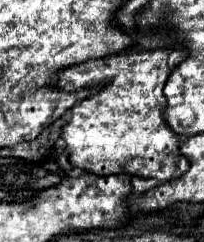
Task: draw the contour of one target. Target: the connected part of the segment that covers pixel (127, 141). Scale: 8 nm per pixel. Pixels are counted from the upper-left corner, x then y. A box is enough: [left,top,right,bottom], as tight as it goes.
[52,49,188,183]

